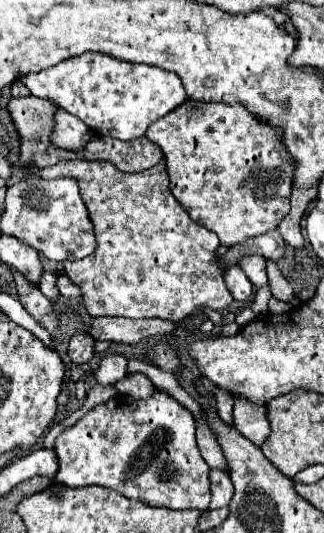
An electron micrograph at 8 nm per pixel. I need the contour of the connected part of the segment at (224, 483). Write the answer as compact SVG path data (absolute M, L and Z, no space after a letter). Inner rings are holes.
M212 469L210 471L210 491L212 491L210 509L218 509L218 507L228 505L234 495L234 487L232 487L228 473L218 473L216 469Z

